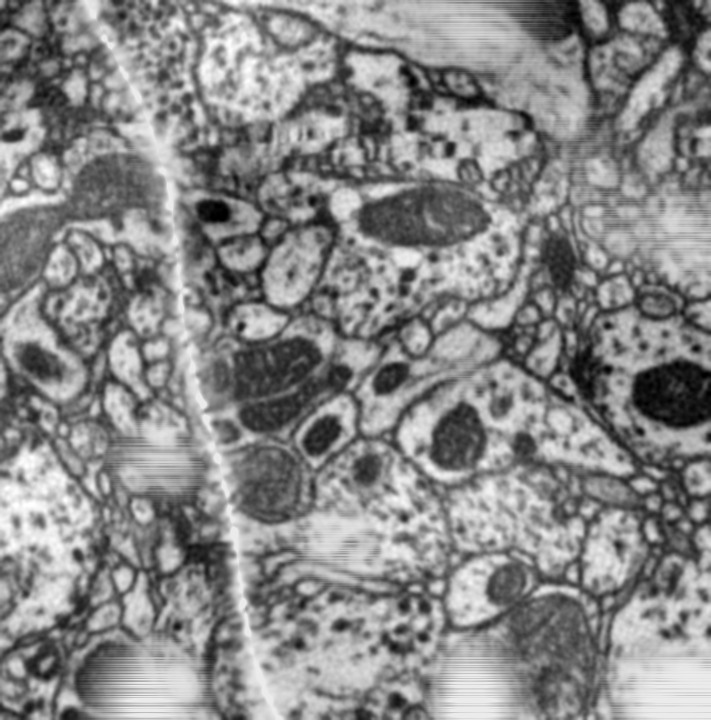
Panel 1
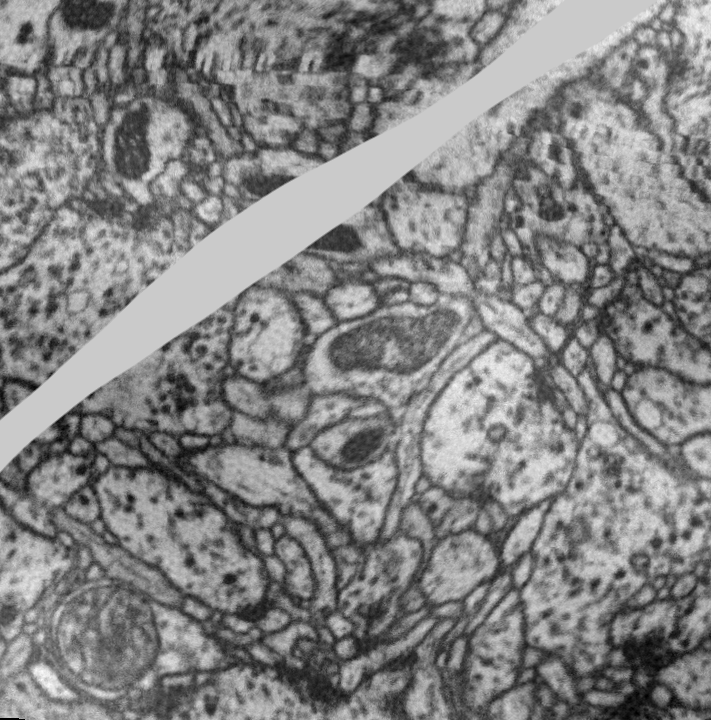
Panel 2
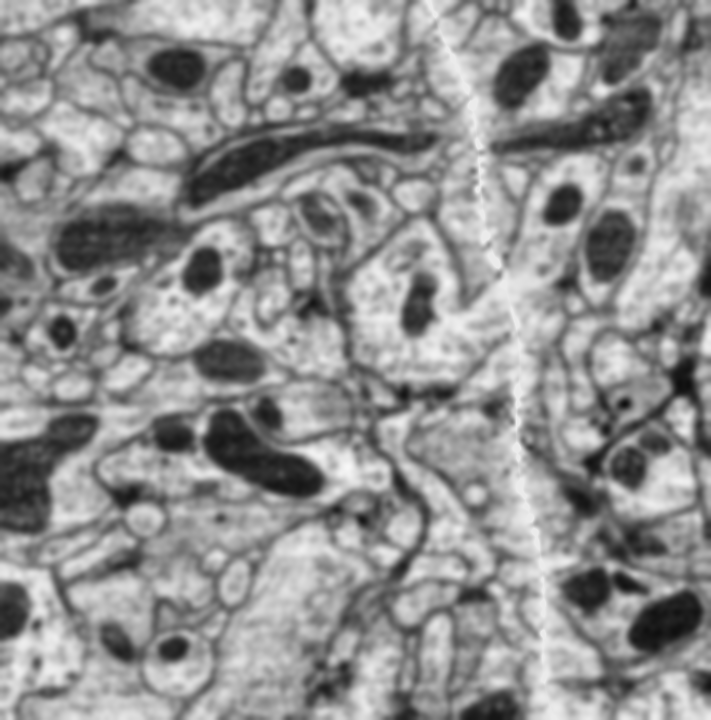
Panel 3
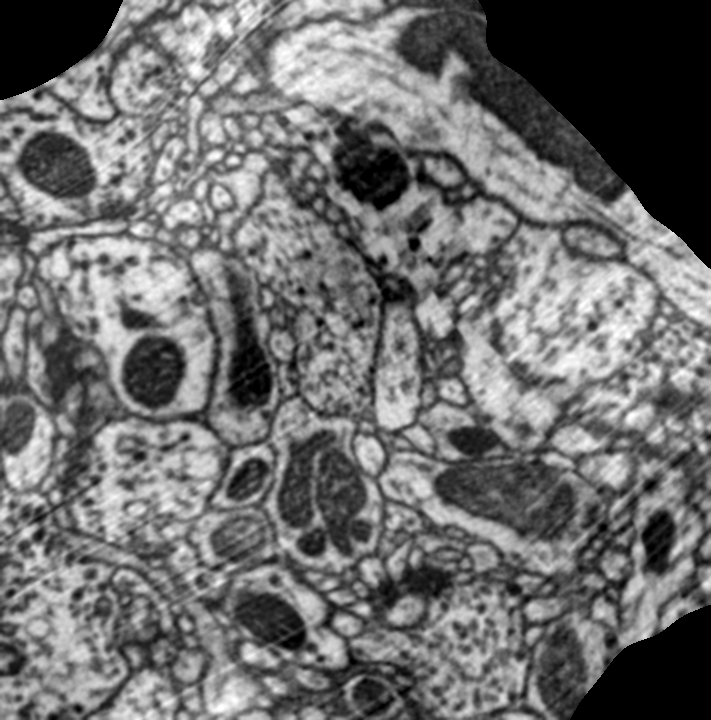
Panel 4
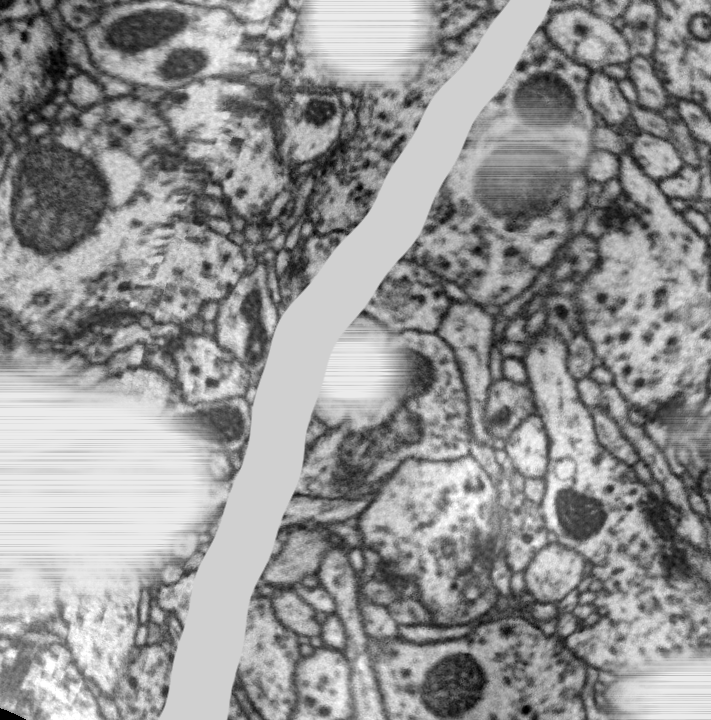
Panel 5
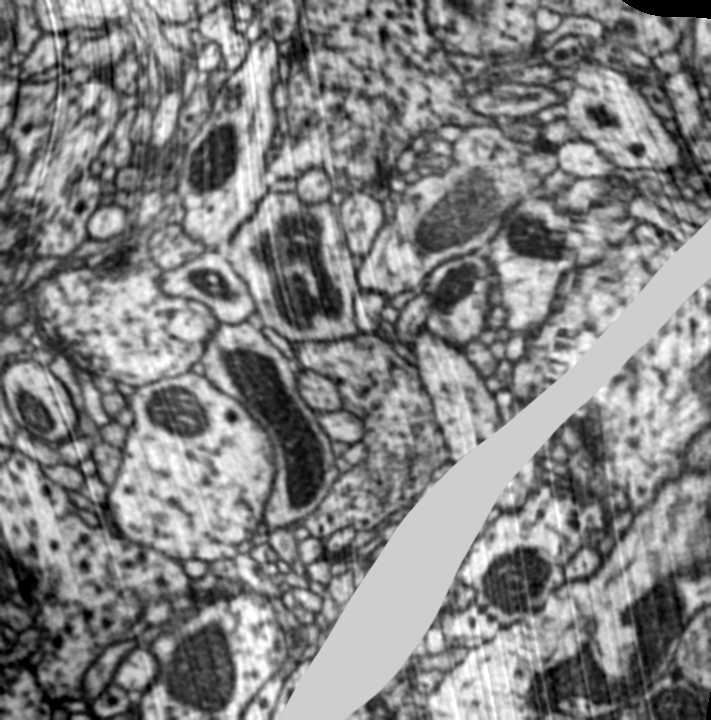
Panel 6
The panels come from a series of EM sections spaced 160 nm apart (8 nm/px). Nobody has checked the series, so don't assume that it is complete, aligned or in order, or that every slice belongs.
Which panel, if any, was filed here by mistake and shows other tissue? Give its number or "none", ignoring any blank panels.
3

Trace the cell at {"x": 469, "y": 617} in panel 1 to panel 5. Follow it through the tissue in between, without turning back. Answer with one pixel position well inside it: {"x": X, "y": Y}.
{"x": 554, "y": 573}

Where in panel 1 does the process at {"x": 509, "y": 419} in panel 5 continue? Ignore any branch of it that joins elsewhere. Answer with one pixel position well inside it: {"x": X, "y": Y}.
{"x": 395, "y": 383}

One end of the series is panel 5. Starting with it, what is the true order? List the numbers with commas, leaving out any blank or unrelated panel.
5, 2, 6, 4, 1

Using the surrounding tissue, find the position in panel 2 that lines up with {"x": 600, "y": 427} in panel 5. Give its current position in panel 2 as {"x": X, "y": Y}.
{"x": 311, "y": 555}

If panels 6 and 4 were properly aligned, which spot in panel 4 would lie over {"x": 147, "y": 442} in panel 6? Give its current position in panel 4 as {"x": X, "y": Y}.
{"x": 103, "y": 350}

